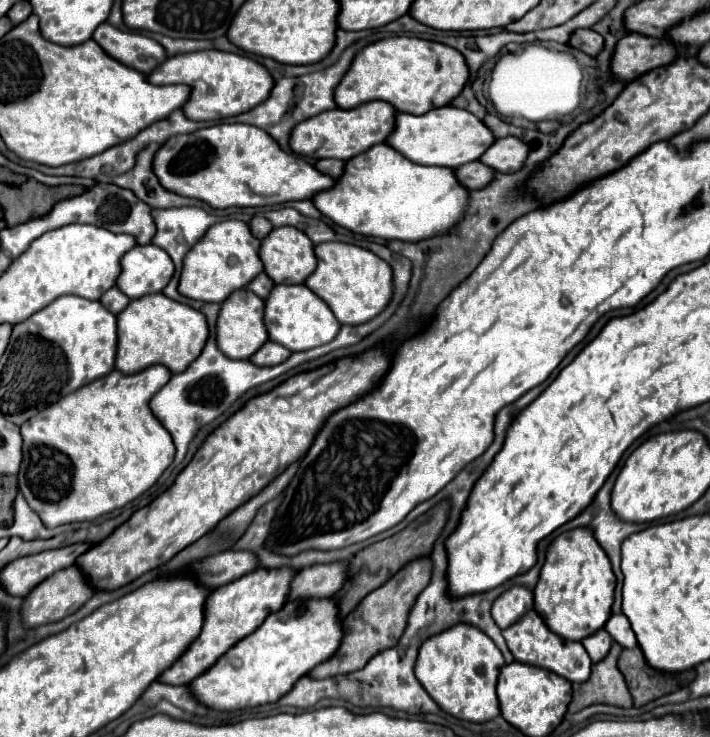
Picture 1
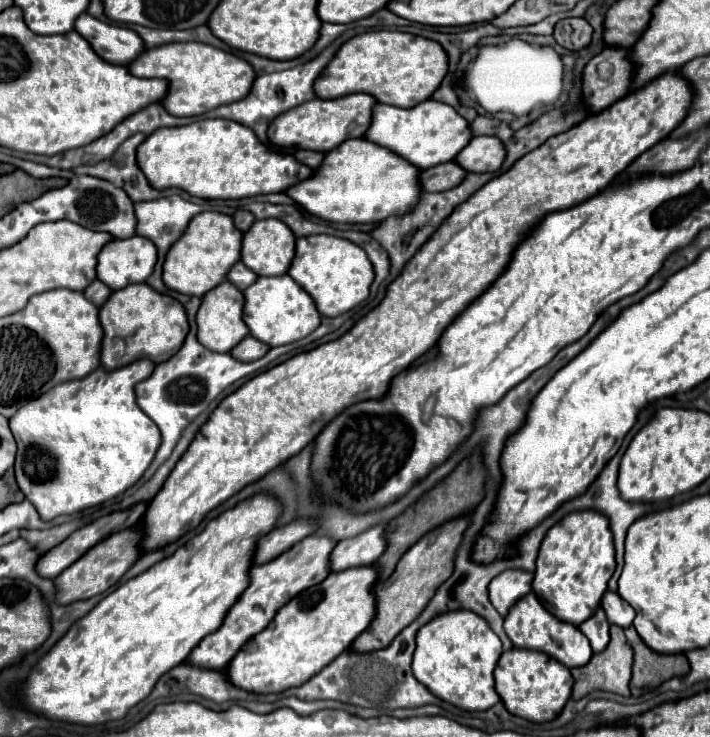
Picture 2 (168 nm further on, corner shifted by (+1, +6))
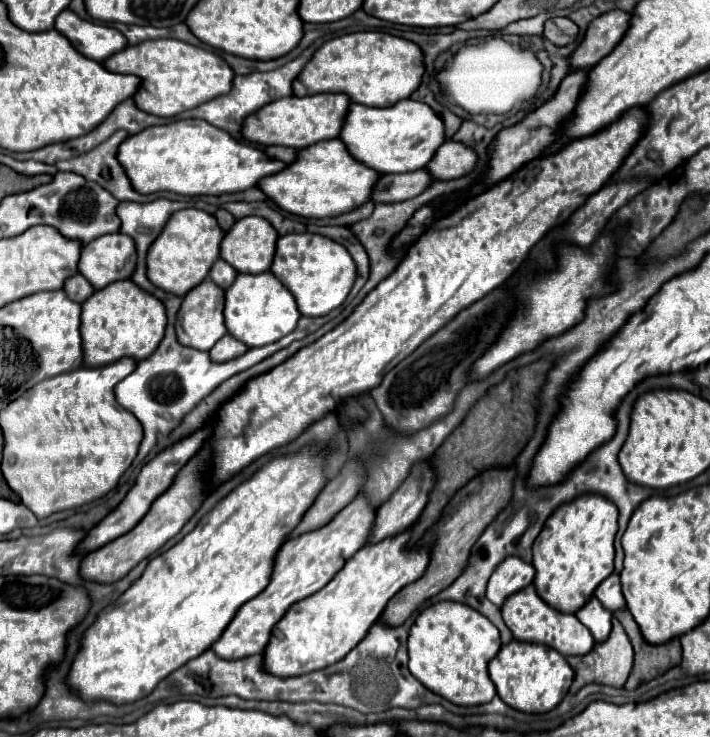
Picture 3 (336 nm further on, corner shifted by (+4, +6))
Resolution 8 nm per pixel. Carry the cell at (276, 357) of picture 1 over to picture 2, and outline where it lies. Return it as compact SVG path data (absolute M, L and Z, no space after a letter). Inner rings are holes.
M246 336L242 342L238 342L238 346L234 346L234 350L230 350L230 354L242 362L250 362L256 358L262 358L266 352L270 350L270 346L258 342L252 336Z

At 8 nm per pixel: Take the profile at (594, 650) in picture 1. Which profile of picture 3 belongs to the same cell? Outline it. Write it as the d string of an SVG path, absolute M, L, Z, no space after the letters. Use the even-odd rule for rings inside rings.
M595 596L575 616L579 618L579 622L583 626L589 628L595 642L607 640L607 636L611 632L611 614L601 606L601 602Z

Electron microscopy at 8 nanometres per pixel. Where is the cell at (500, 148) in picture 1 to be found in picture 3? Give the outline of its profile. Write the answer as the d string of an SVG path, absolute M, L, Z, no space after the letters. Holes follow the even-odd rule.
M447 140L437 152L435 158L427 164L435 180L461 178L477 166L477 152L461 142Z

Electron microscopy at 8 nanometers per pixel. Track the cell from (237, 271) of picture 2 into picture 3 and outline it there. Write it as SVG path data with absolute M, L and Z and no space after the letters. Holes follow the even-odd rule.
M217 260L215 266L211 268L209 278L215 280L215 284L219 284L221 288L227 288L227 286L231 286L231 284L235 282L237 270L235 270L231 264L227 264L225 260Z

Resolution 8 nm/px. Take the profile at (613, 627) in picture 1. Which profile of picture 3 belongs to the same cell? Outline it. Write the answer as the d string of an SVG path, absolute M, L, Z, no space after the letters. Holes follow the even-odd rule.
M611 574L609 578L605 578L601 582L601 586L597 586L595 596L599 598L599 602L609 610L609 612L619 612L625 610L625 598L621 594L621 584L619 584L619 576Z

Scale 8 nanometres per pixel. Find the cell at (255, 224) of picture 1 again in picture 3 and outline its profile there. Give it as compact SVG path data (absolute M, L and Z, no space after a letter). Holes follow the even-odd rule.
M219 208L219 210L215 212L215 218L219 220L219 226L221 226L223 230L229 230L229 228L235 224L235 220L237 220L237 218L235 218L231 212L227 212L225 208Z

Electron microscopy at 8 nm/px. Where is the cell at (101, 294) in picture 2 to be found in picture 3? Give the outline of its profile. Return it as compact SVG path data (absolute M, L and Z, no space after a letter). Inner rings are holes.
M77 274L75 278L69 278L69 280L65 282L65 288L63 288L63 290L67 292L67 296L69 296L71 300L75 300L75 302L79 302L79 304L83 304L83 302L95 292L95 288L89 284L89 280L83 278L81 274Z

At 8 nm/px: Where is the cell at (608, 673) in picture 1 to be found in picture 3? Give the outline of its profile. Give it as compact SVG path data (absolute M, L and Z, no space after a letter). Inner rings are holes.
M613 618L613 630L609 634L609 638L601 644L595 644L593 650L585 656L571 656L567 658L569 666L575 670L575 680L569 688L569 694L577 694L585 684L605 684L605 686L613 686L613 688L623 688L623 684L629 678L631 666L633 666L633 648L631 642L623 630L623 626L619 624L617 618Z

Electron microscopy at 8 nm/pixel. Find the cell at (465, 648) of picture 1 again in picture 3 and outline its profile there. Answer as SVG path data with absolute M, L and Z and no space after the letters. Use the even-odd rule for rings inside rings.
M439 602L423 610L409 632L409 670L431 692L447 698L457 706L487 704L495 696L495 686L489 678L489 662L501 648L499 630L477 610L459 602Z

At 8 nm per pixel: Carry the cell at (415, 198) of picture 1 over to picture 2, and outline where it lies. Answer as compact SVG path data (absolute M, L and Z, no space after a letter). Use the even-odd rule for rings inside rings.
M350 138L324 154L322 166L314 172L314 178L290 186L286 194L308 214L326 222L382 222L388 216L406 214L418 202L418 172L418 168L390 150L368 142L366 138Z

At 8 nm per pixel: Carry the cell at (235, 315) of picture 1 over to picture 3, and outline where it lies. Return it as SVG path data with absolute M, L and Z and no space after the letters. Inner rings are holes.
M211 278L203 280L199 286L195 286L195 290L187 292L177 318L179 342L183 342L183 346L191 346L197 350L211 350L227 334L223 308L225 308L225 290L219 288Z

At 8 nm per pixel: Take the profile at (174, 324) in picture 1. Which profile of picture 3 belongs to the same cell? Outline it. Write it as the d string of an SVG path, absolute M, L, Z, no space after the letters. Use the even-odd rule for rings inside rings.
M119 280L101 290L95 290L95 294L87 298L87 302L83 302L83 354L87 354L87 358L83 358L83 366L87 368L107 366L125 356L145 360L157 350L159 342L165 336L165 328L167 328L165 304L157 300L153 294L139 288L133 280Z

